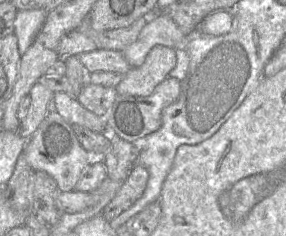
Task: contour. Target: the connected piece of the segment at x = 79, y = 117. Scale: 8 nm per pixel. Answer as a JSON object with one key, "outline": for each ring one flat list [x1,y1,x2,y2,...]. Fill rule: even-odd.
{"outline":[[56,92,53,95,56,112,70,125,78,124,97,133,107,133,108,124,104,117,88,111,75,98,66,92]]}

